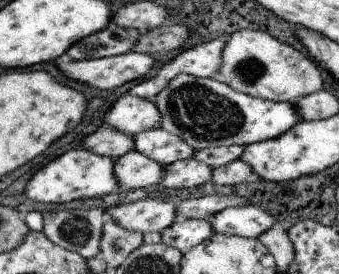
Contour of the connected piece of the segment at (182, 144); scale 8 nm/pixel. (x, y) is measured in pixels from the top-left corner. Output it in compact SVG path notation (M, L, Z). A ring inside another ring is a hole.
M162 127L133 136L133 149L154 160L160 166L192 158L196 151L181 137L168 133Z

